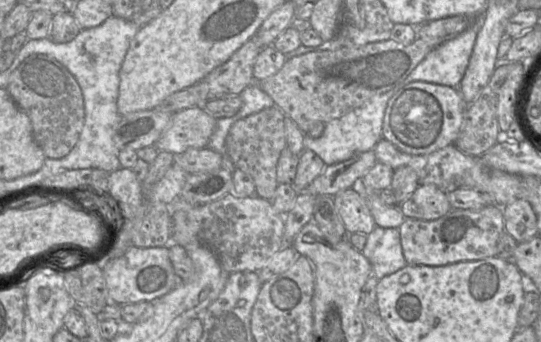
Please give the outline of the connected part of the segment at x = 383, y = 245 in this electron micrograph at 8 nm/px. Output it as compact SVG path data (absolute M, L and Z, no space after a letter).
M376 227L367 235L362 254L372 267L372 275L382 279L407 265L398 228Z

